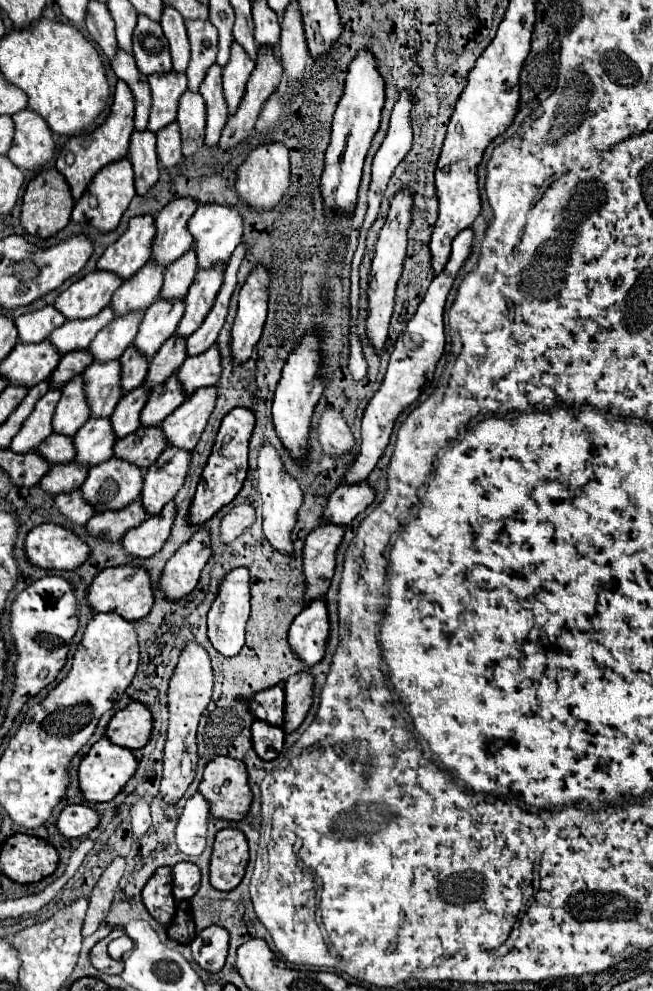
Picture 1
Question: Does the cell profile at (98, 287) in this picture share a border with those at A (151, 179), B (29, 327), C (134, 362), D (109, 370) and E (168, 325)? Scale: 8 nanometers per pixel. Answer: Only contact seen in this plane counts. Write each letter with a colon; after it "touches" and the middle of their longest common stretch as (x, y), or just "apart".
A: apart
B: touches (59, 312)
C: apart
D: apart
E: apart

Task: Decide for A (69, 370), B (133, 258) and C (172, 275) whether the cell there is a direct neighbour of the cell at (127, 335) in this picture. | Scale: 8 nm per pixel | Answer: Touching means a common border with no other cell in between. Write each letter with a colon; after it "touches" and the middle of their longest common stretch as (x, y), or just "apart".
A: touches (90, 355)
B: apart
C: apart

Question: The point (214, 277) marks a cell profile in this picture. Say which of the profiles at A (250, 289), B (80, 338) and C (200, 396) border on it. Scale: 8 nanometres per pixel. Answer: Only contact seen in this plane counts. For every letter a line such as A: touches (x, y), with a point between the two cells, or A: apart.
A: apart
B: apart
C: apart

